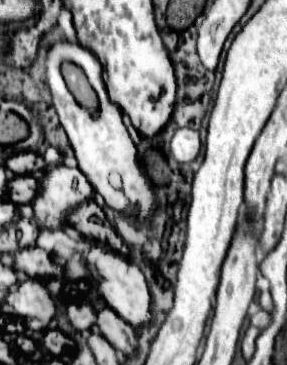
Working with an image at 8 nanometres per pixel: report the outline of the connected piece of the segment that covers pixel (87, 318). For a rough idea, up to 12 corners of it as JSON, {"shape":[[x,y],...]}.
{"shape":[[71,304],[67,318],[75,330],[91,330],[97,312],[91,304]]}

